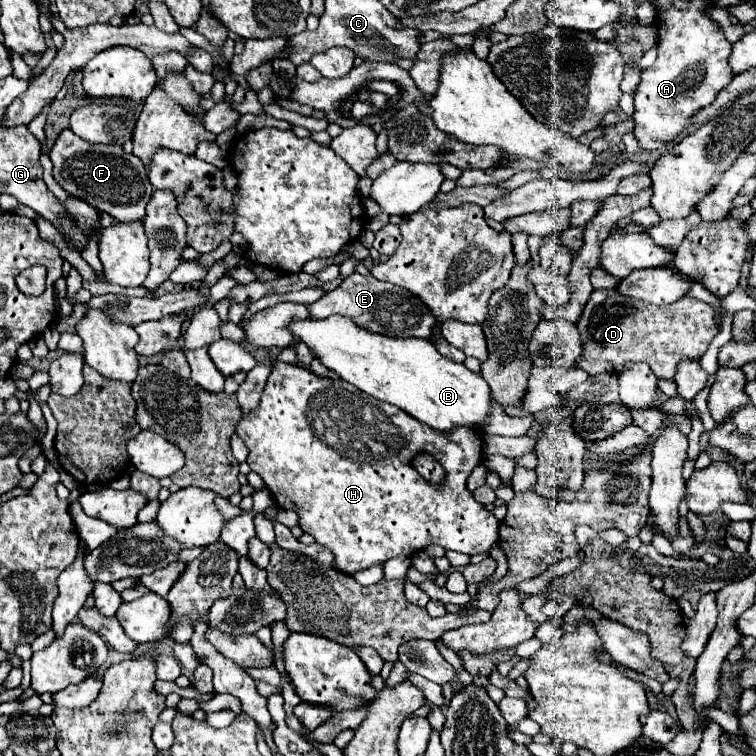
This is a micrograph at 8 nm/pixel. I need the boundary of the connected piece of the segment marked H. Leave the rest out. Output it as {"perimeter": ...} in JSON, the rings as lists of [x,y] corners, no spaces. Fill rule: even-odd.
{"perimeter":[[[277,361],[273,365],[273,371],[271,371],[271,375],[267,379],[267,385],[265,385],[265,389],[261,393],[261,407],[257,407],[257,411],[253,411],[253,415],[245,415],[239,421],[237,433],[241,435],[241,439],[245,441],[245,445],[249,449],[249,457],[247,457],[249,467],[263,477],[265,487],[275,495],[273,499],[275,499],[277,507],[291,509],[291,511],[297,513],[299,527],[303,529],[303,533],[313,535],[319,545],[327,547],[333,553],[335,565],[337,565],[339,571],[345,571],[345,573],[353,575],[357,569],[365,569],[365,567],[375,565],[375,563],[385,563],[391,557],[397,557],[401,553],[411,555],[411,553],[421,551],[421,549],[425,549],[429,545],[439,545],[443,549],[453,549],[453,551],[465,553],[465,555],[477,555],[477,553],[489,553],[491,547],[497,543],[499,521],[493,517],[491,511],[487,511],[481,503],[477,503],[473,499],[473,495],[465,487],[467,477],[471,475],[471,471],[483,459],[483,433],[473,431],[473,427],[457,427],[457,431],[433,431],[431,427],[425,427],[425,423],[417,423],[417,419],[409,419],[409,415],[405,415],[405,411],[397,411],[397,407],[393,407],[389,403],[377,403],[377,399],[373,399],[371,395],[365,395],[363,391],[357,391],[357,387],[353,387],[353,385],[341,381],[341,379],[317,377],[309,369],[305,369],[301,365],[291,365],[291,363]],[[421,451],[433,455],[441,463],[441,467],[445,469],[445,481],[441,485],[431,485],[411,465],[413,457],[419,455]]]}

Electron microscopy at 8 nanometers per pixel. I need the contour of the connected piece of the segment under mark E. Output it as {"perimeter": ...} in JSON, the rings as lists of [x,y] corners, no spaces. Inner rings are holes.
{"perimeter":[[[359,273],[349,275],[337,289],[325,293],[319,301],[311,303],[309,313],[311,313],[311,319],[325,319],[329,315],[345,315],[345,317],[351,317],[357,325],[381,335],[389,335],[389,337],[429,339],[435,327],[435,317],[431,309],[417,295],[409,293],[407,289],[399,285],[377,281],[373,275],[363,277]]]}

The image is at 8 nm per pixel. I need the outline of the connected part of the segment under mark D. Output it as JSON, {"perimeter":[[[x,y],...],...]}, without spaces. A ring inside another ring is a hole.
{"perimeter":[[[595,289],[577,321],[583,353],[575,365],[585,369],[589,375],[599,375],[605,371],[619,373],[621,367],[631,361],[647,361],[657,377],[673,379],[681,359],[699,359],[707,351],[709,343],[719,333],[723,315],[723,309],[713,309],[709,303],[689,295],[671,305],[653,305],[629,299],[615,289]],[[715,311],[721,315],[719,321],[715,321]]]}

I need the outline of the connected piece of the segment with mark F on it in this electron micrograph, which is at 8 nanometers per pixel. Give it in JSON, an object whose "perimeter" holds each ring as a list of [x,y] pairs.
{"perimeter":[[[63,129],[53,143],[49,157],[53,161],[53,179],[71,197],[89,203],[97,211],[109,213],[117,221],[141,221],[145,217],[153,187],[143,163],[133,153],[125,153],[119,145],[93,145],[73,135],[71,129]]]}

